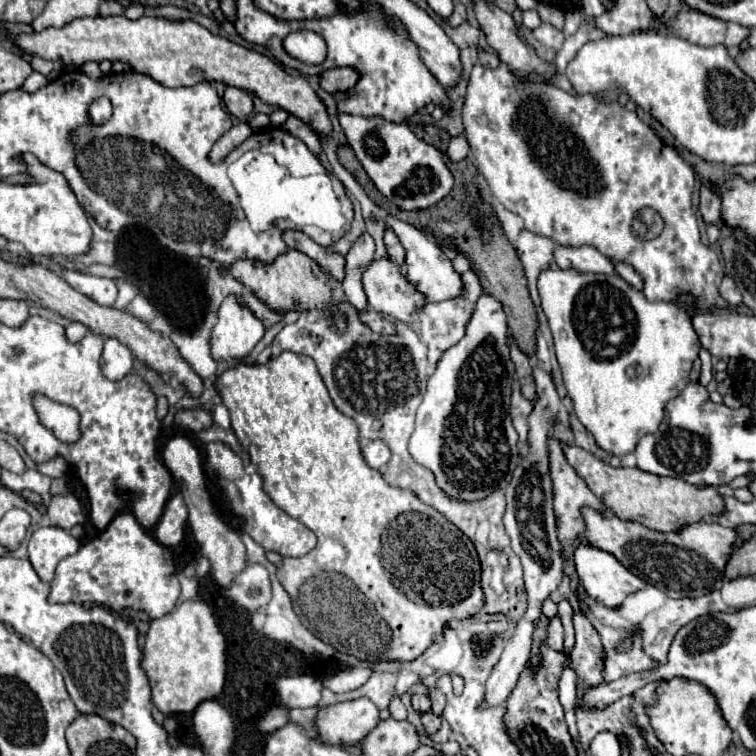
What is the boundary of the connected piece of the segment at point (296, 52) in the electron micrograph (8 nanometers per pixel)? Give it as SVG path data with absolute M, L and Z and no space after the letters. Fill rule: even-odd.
M309 30L291 32L291 36L287 36L283 46L293 58L303 60L307 64L321 64L327 56L325 40L319 34L309 32Z

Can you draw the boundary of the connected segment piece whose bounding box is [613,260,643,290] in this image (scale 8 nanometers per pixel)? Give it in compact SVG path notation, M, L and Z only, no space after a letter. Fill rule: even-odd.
M613 260L613 266L615 266L615 272L623 278L623 280L627 280L633 288L643 288L643 278L641 278L641 274L631 266L631 264L625 264L625 262L615 262Z

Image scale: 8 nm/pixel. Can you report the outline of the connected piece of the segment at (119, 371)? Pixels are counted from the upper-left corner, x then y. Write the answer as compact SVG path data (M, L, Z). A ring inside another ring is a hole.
M107 336L105 338L105 348L101 356L101 370L109 380L121 380L127 376L133 368L133 354L131 350L121 344L117 338Z

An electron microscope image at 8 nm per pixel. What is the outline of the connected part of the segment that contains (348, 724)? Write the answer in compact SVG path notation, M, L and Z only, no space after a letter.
M367 698L325 706L317 714L317 728L323 742L355 744L379 724L379 710Z

